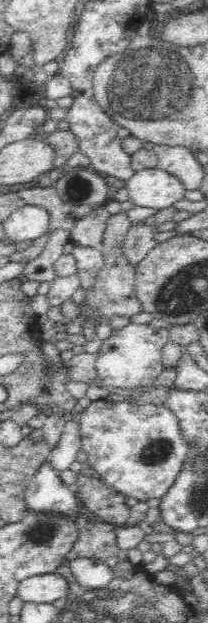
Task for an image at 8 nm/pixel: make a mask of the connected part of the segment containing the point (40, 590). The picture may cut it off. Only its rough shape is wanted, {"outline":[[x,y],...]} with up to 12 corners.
{"outline":[[55,572],[21,581],[16,596],[24,603],[51,604],[68,592]]}

